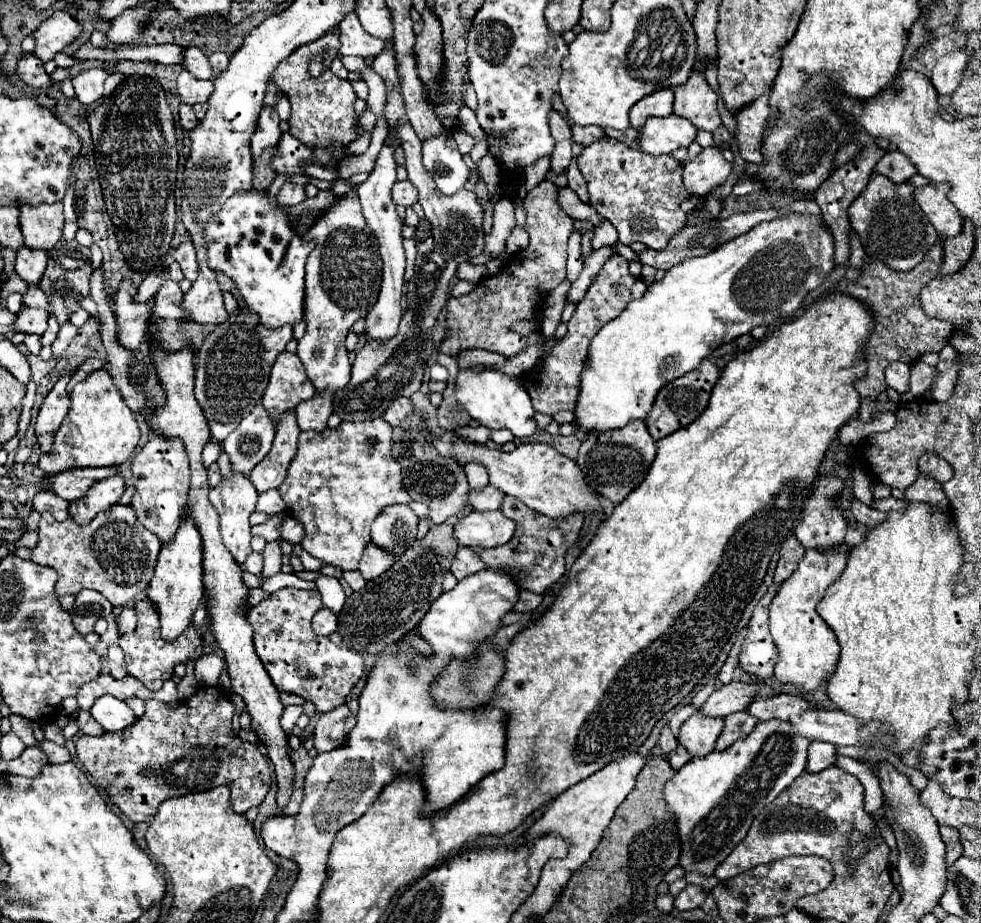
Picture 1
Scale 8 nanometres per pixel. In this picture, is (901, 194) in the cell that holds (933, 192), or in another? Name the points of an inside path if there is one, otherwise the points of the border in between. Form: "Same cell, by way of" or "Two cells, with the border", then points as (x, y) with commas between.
Two cells, with the border (915, 189), (913, 192), (915, 204), (918, 204), (919, 208), (925, 213), (928, 221), (934, 226), (939, 236)

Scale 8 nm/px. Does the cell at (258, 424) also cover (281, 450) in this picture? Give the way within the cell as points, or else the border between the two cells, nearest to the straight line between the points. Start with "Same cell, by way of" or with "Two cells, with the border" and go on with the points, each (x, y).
Two cells, with the border (248, 475), (252, 472), (252, 469), (254, 469), (254, 467), (270, 452), (272, 441), (274, 440), (274, 435), (276, 432), (276, 423)

